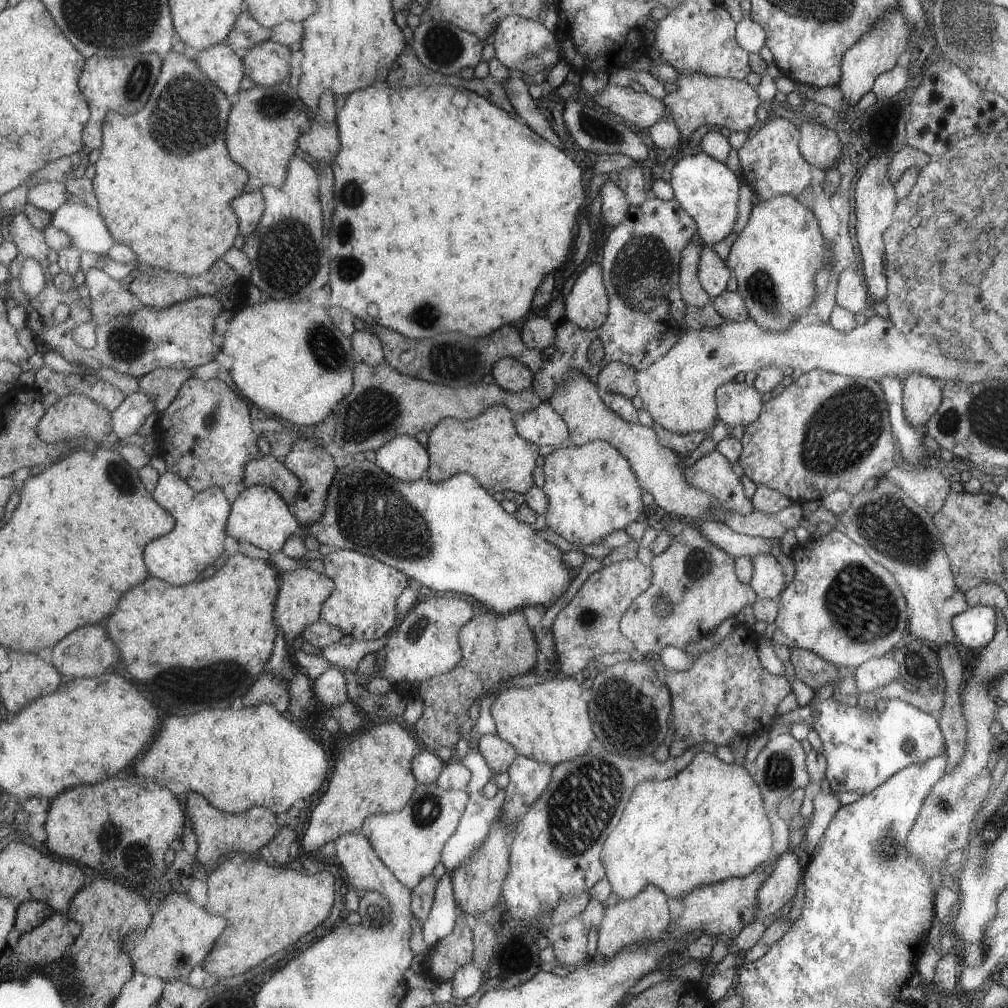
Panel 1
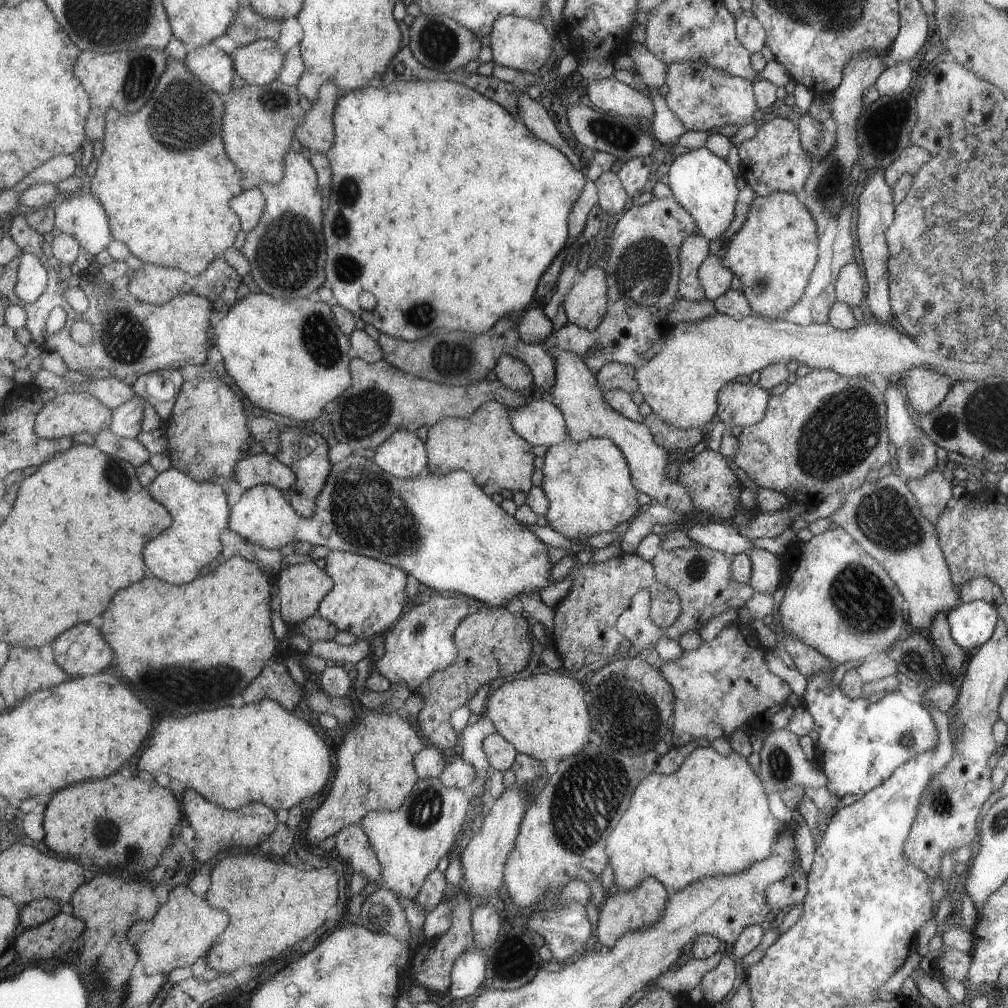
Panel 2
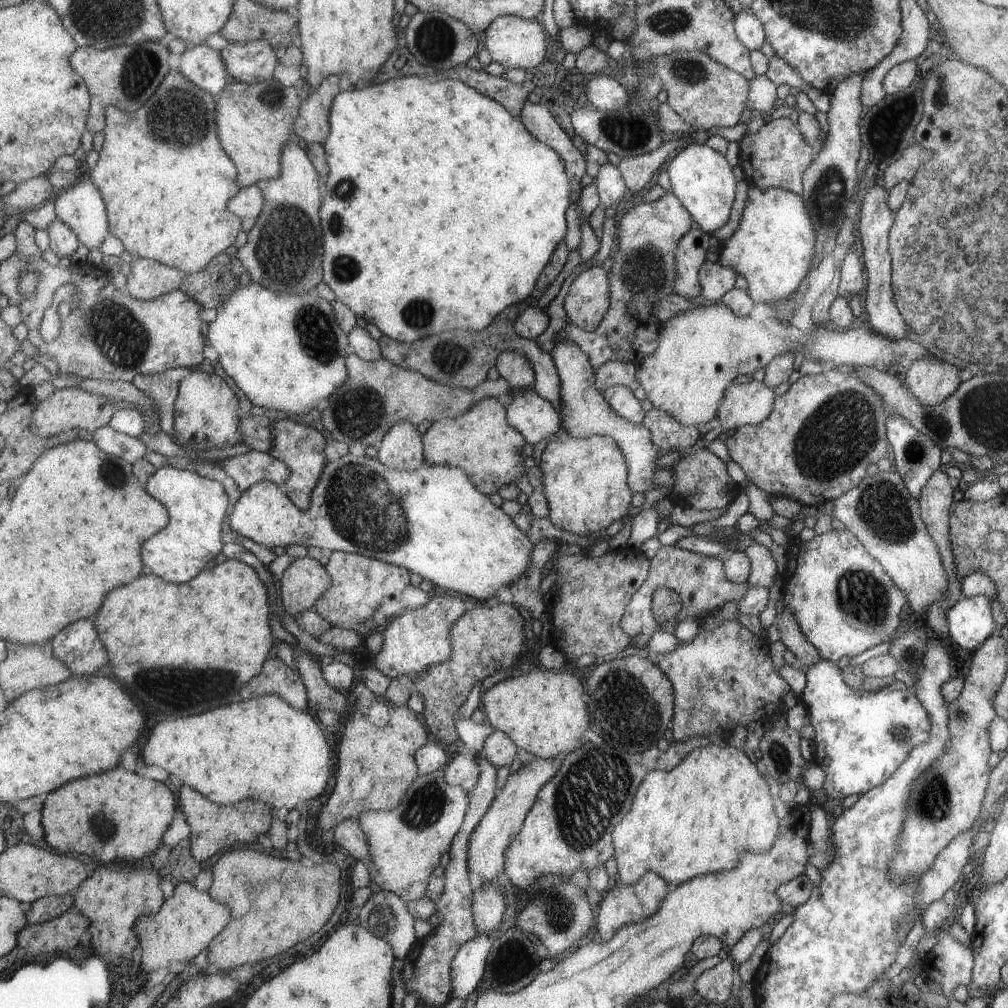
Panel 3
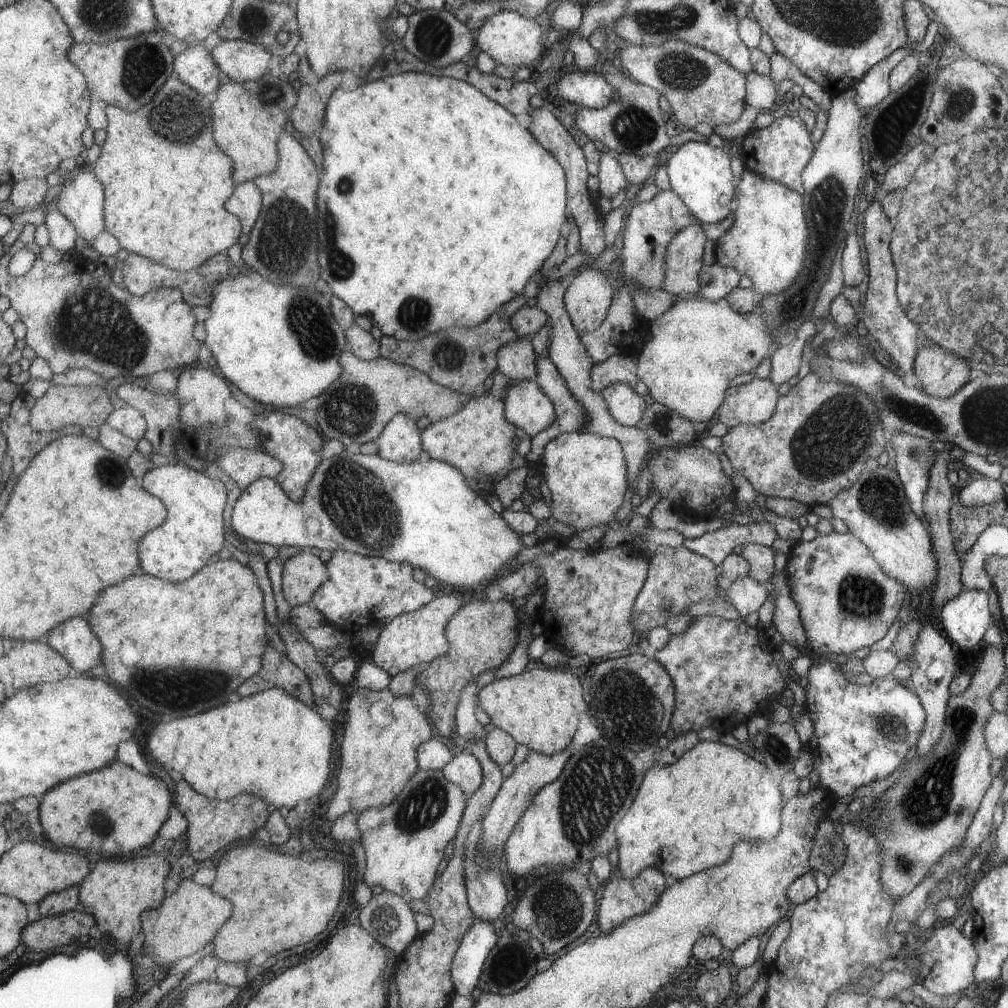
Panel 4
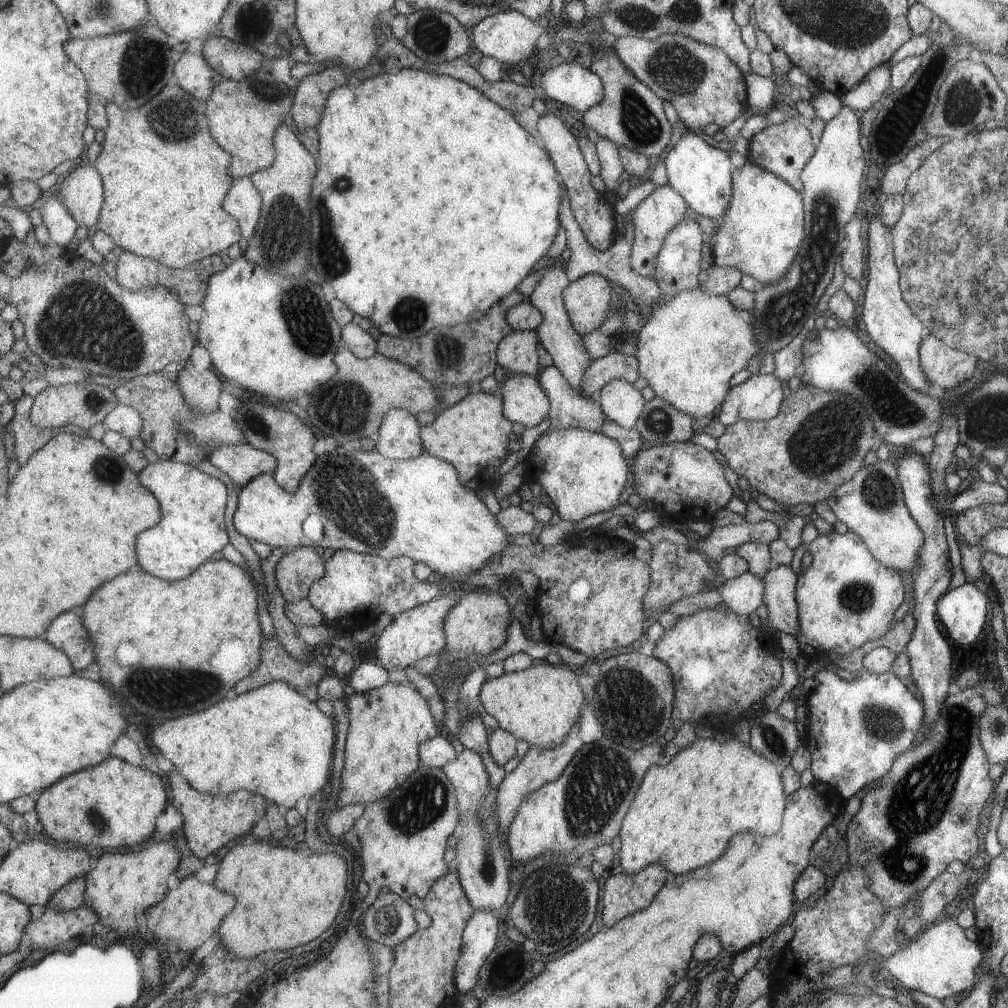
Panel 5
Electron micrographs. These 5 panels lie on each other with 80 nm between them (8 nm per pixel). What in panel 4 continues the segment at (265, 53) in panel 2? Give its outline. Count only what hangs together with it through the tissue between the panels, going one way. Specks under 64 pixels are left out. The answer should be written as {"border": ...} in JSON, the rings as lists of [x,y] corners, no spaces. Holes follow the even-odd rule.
{"border":[[[222,39],[211,51],[220,69],[237,82],[259,80],[271,72],[272,52],[259,43]]]}

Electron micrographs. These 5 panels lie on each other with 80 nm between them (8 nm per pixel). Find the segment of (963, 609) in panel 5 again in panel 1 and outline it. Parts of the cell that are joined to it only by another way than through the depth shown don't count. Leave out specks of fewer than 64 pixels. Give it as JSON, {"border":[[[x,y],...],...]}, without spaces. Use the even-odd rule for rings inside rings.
{"border":[[[975,605],[960,612],[951,620],[956,639],[965,645],[973,655],[973,650],[986,646],[996,632],[993,607]]]}

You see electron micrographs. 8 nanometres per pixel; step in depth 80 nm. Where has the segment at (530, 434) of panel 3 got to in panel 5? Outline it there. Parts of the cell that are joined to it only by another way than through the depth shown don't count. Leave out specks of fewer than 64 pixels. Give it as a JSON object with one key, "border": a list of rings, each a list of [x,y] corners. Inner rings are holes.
{"border":[[[514,374],[503,383],[502,390],[504,415],[522,428],[539,424],[550,410],[547,394],[531,375]]]}

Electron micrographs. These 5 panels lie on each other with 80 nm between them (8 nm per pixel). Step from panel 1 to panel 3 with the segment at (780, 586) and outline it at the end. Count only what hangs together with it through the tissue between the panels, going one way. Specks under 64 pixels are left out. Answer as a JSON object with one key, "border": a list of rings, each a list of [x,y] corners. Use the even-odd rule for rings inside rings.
{"border":[[[755,544],[742,552],[750,562],[750,571],[746,582],[749,586],[768,589],[779,576],[775,572],[775,560],[771,552],[763,545]]]}

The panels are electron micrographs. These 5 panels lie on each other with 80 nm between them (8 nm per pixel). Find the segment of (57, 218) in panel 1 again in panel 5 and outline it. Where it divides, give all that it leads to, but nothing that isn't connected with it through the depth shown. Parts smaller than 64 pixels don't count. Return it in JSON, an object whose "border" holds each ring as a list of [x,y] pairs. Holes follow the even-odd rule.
{"border":[[[93,164],[73,169],[59,192],[60,201],[81,226],[98,226],[106,194],[103,177]]]}

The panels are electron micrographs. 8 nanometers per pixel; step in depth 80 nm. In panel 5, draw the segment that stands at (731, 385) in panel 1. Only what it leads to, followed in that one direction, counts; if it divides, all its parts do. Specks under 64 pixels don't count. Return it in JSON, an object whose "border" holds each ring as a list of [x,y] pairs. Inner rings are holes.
{"border":[[[752,374],[728,392],[728,398],[721,404],[714,420],[725,427],[738,420],[766,421],[780,411],[783,399],[780,380],[776,376]]]}

